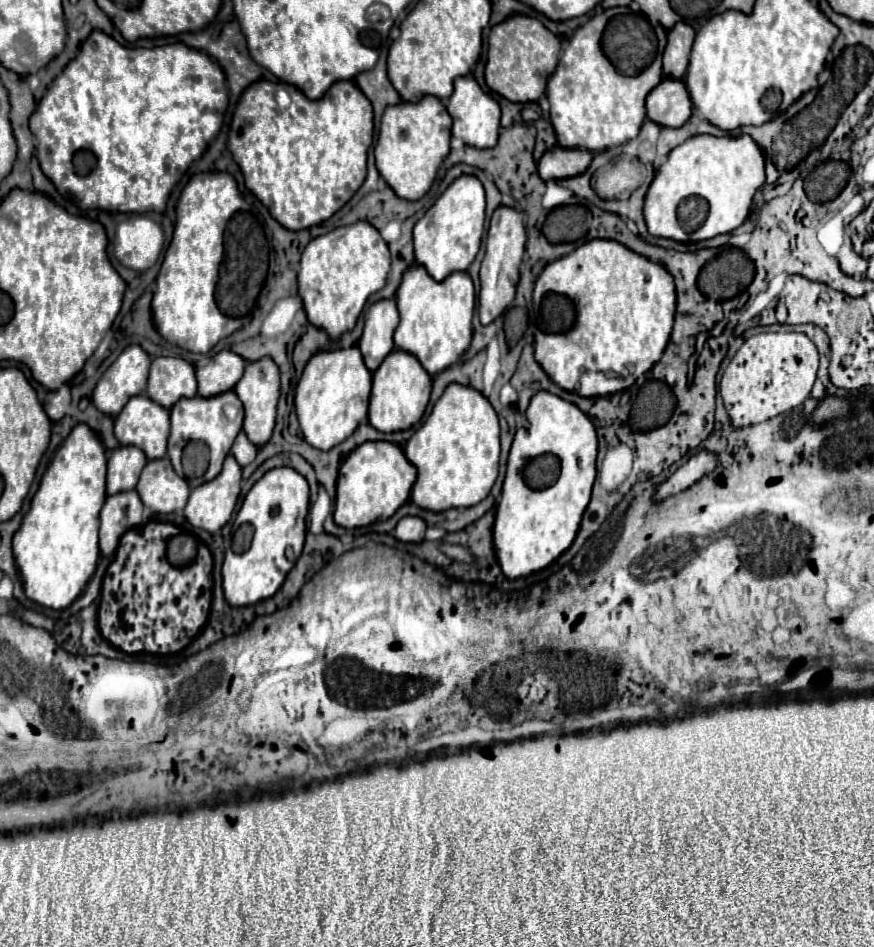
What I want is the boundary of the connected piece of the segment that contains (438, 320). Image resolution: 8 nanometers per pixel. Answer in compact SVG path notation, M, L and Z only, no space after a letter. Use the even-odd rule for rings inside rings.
M410 266L396 292L400 312L400 324L394 332L396 348L414 354L430 376L446 370L446 366L452 366L470 346L474 302L476 292L468 272L452 272L442 282L436 282L424 266Z

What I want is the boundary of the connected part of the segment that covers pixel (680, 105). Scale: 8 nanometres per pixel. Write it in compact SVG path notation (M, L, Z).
M664 78L646 98L648 118L658 126L680 128L692 112L692 100L682 80Z

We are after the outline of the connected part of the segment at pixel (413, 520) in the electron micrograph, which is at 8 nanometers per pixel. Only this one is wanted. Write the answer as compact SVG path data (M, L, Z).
M404 516L398 522L394 534L402 542L422 542L424 530L426 530L426 522L420 516Z

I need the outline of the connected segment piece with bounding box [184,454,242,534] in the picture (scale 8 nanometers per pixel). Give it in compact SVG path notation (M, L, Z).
M232 454L226 456L222 472L190 492L184 508L186 520L206 532L218 532L232 516L232 510L240 496L242 468Z

